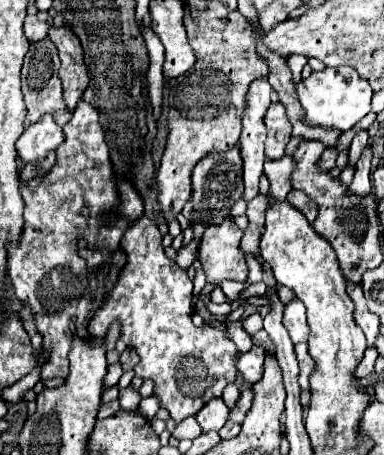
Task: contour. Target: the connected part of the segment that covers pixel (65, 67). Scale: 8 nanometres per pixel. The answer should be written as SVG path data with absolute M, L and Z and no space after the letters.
M50 24L48 38L56 44L60 52L60 60L62 60L60 80L64 86L64 102L70 110L74 110L88 86L88 72L86 72L80 40L66 26L54 28L52 24Z

